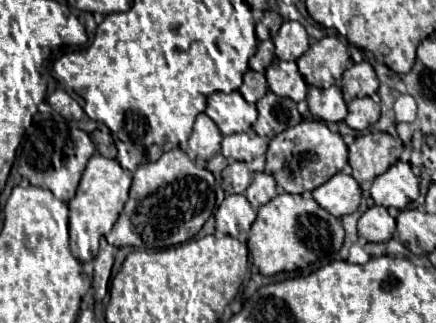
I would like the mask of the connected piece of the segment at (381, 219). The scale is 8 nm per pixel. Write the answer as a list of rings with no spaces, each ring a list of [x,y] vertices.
[[[384,206],[368,208],[358,220],[358,234],[366,242],[386,242],[396,232],[396,220]]]

